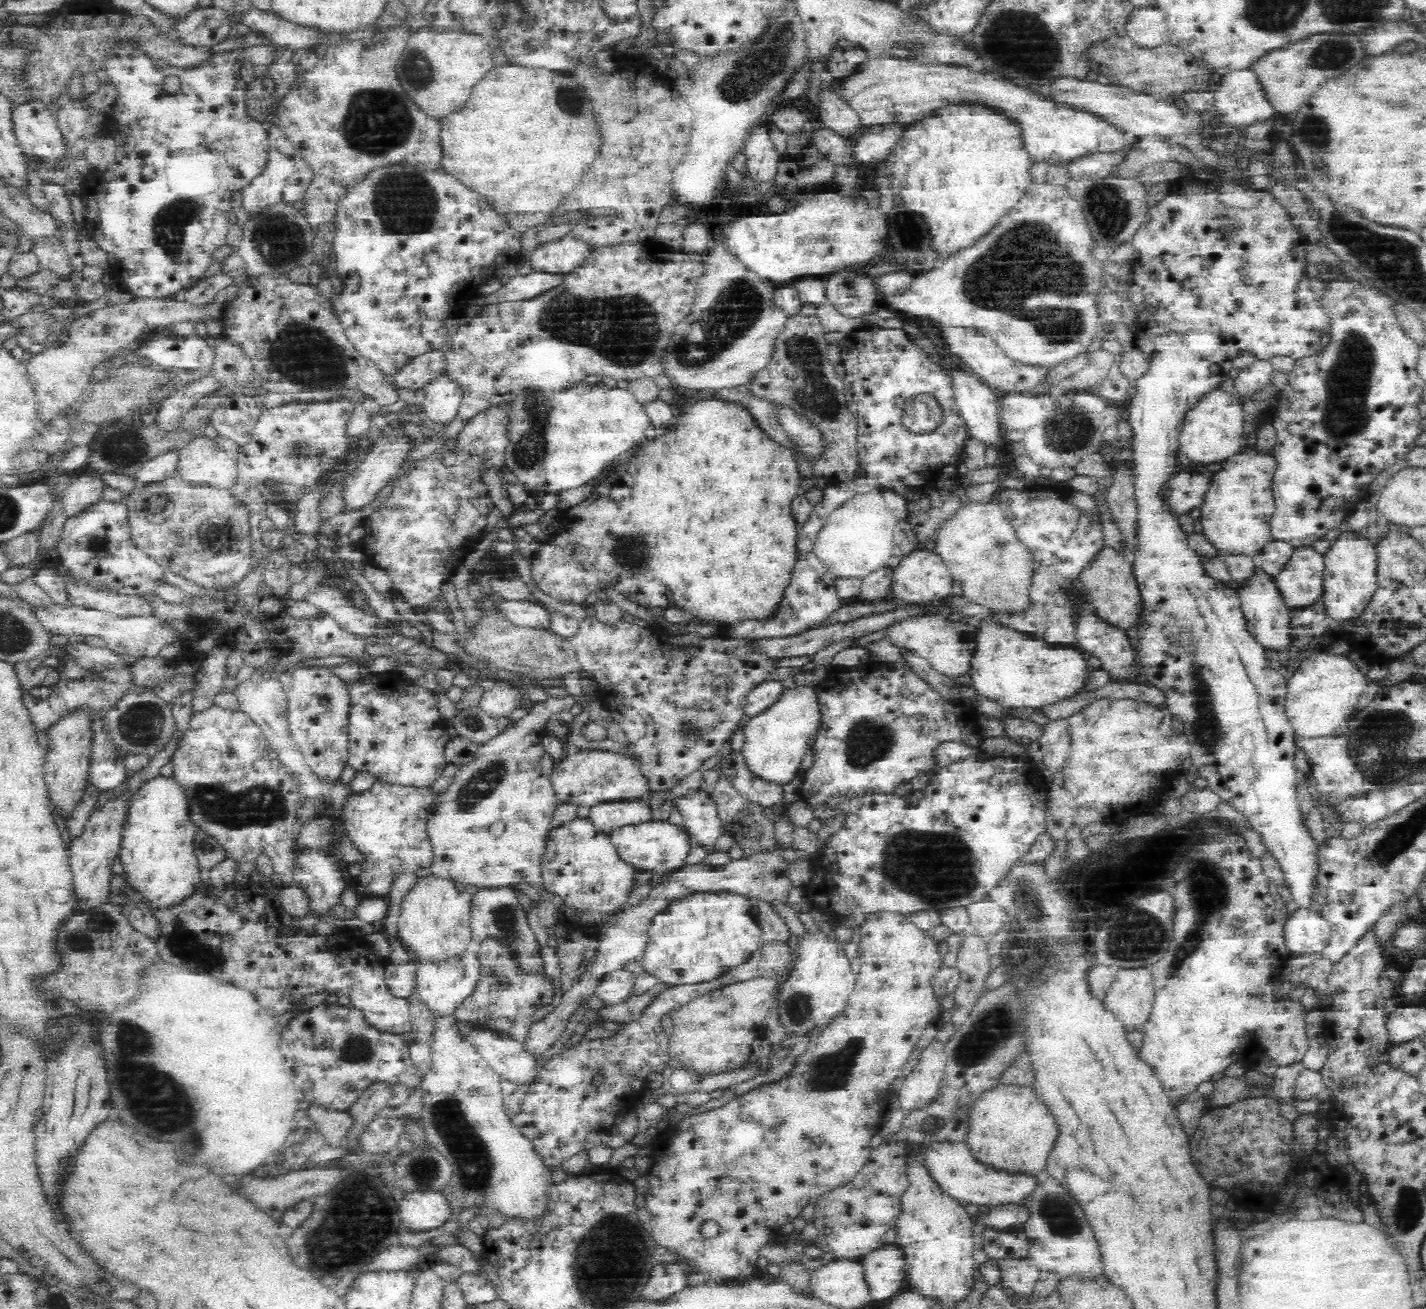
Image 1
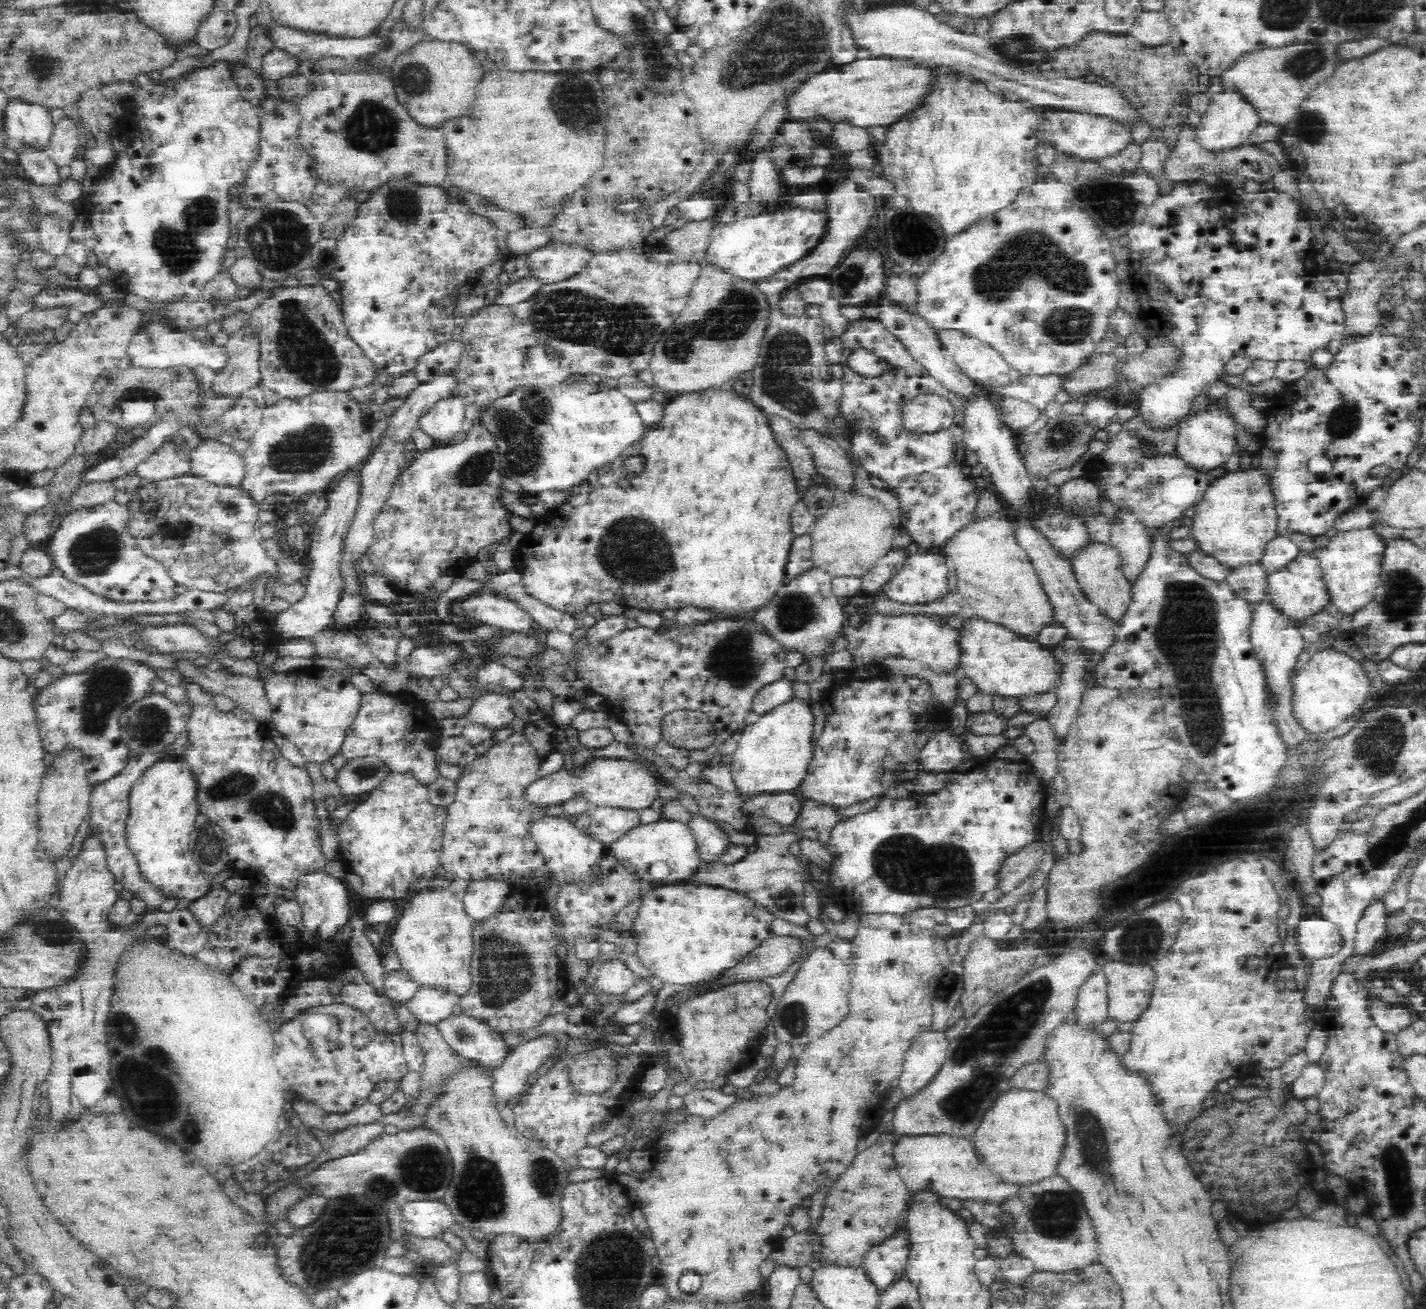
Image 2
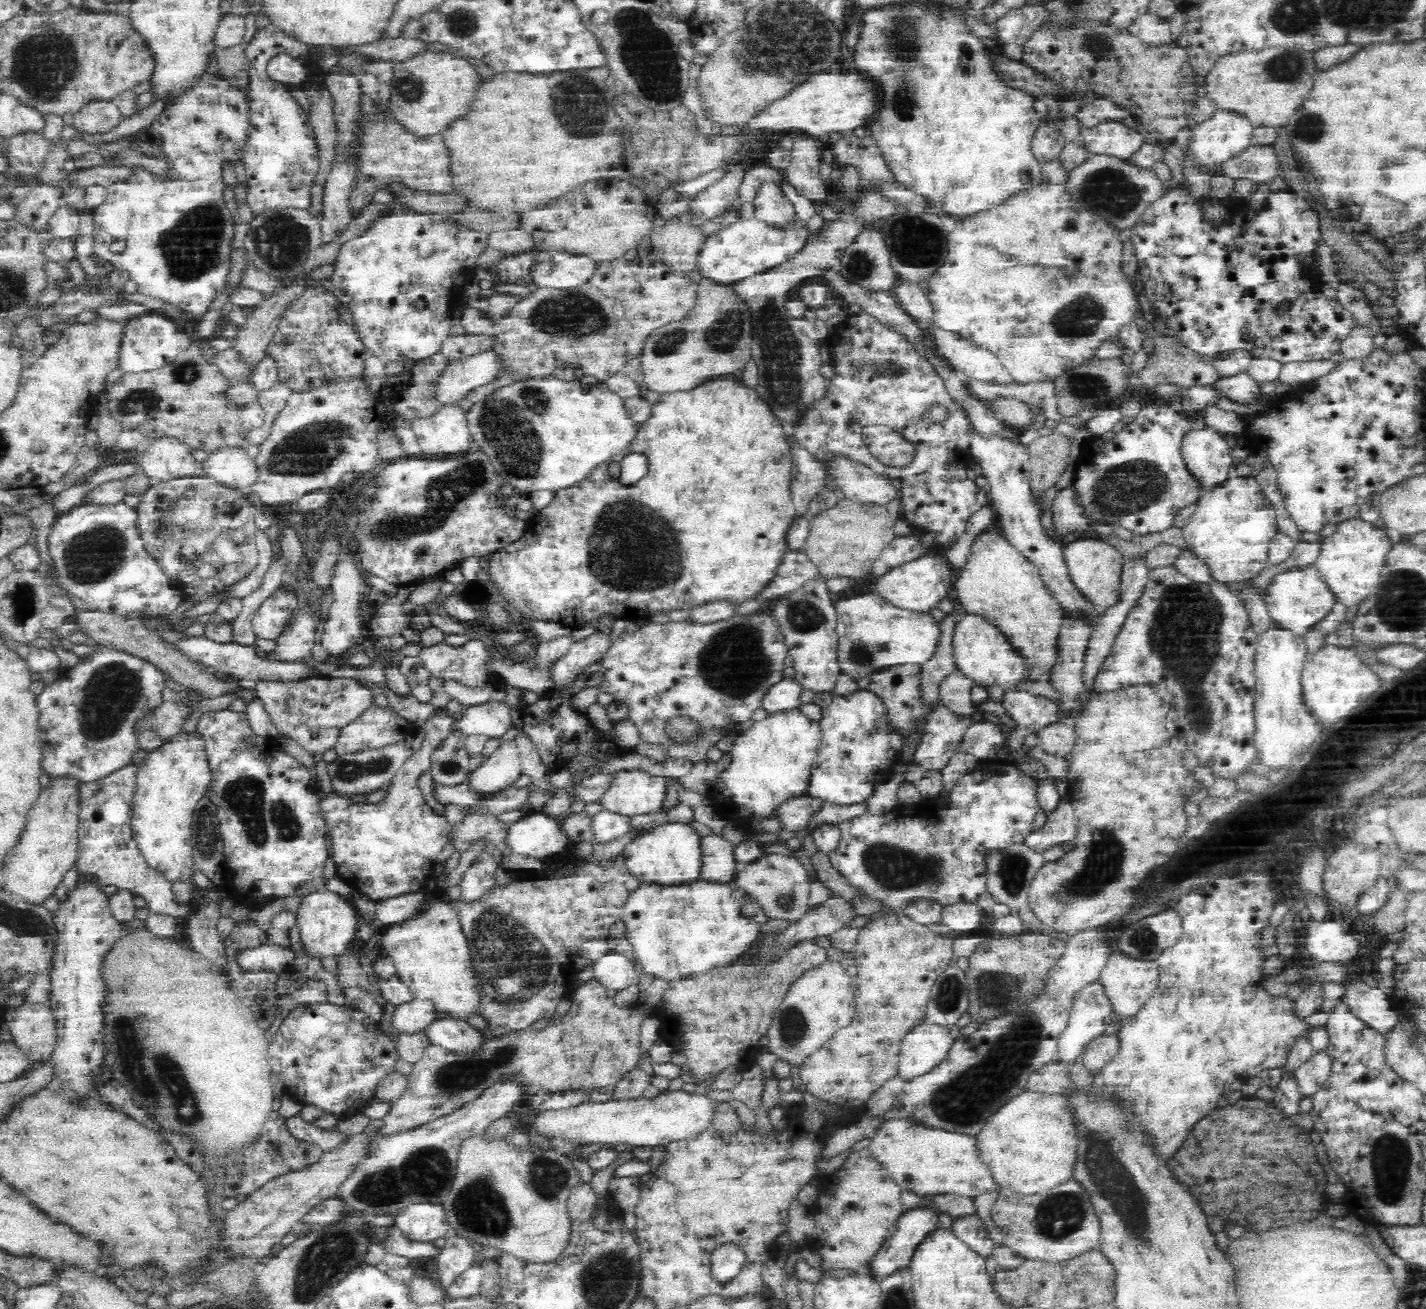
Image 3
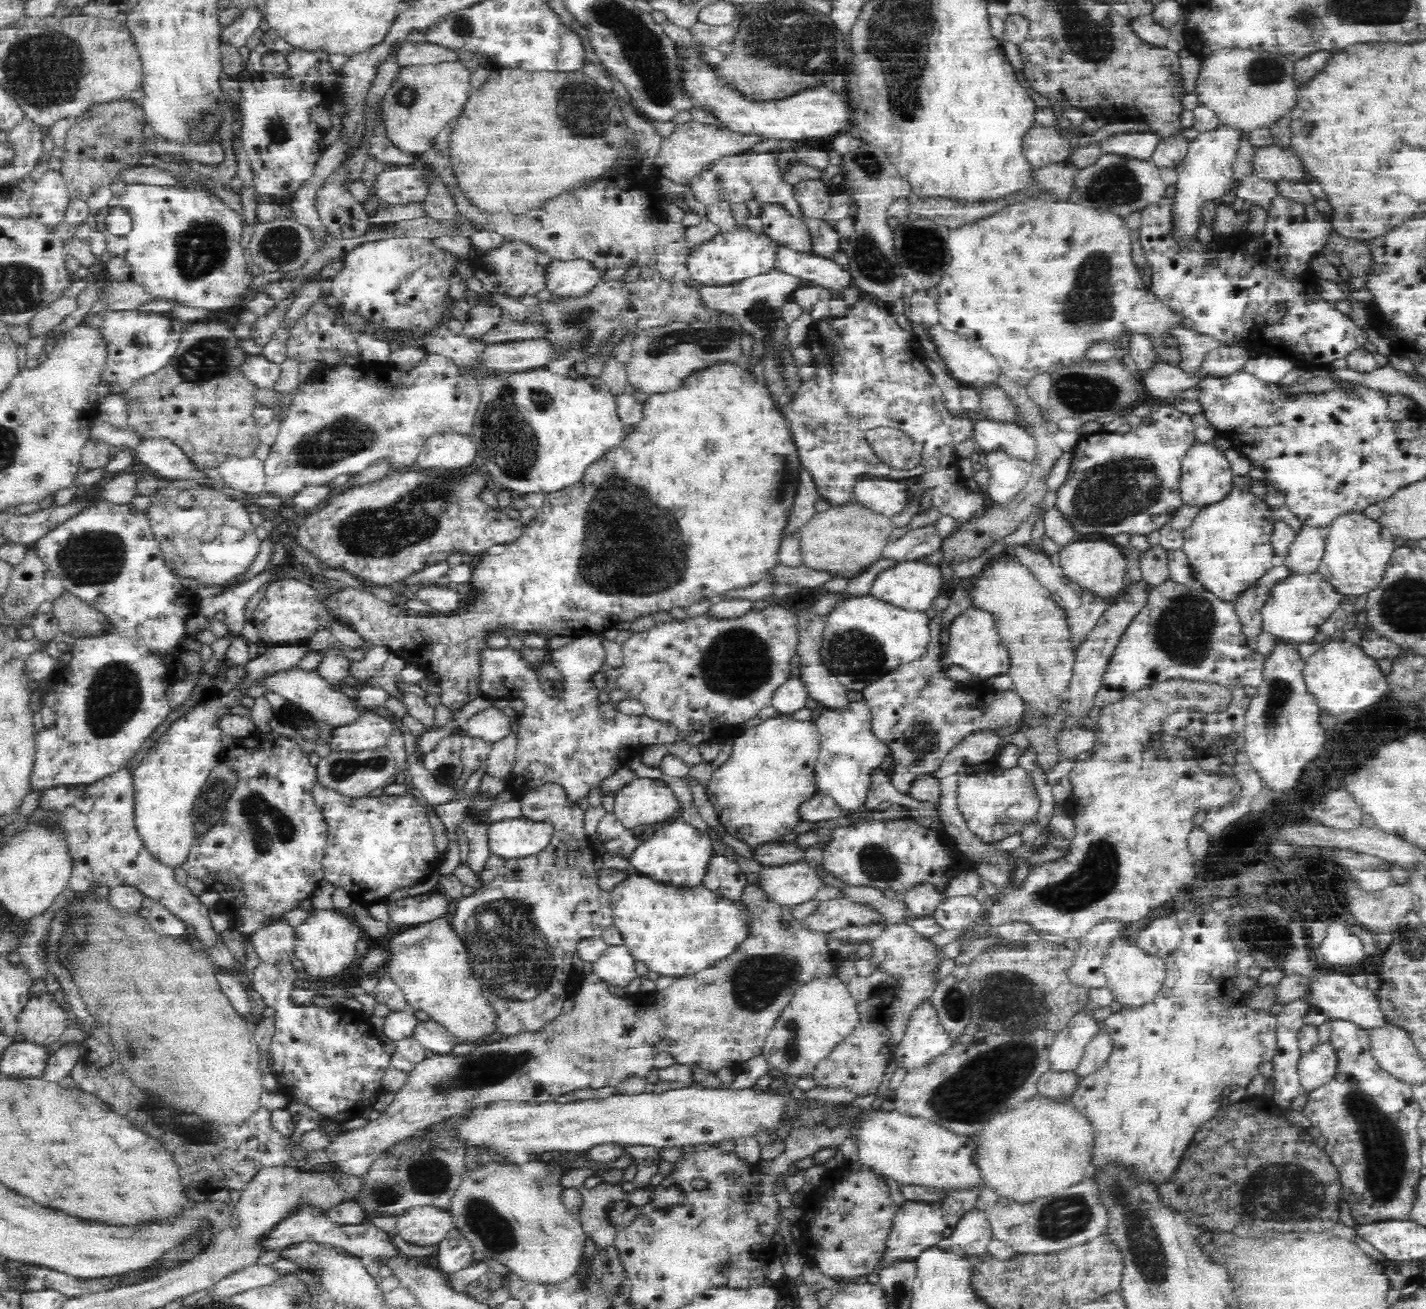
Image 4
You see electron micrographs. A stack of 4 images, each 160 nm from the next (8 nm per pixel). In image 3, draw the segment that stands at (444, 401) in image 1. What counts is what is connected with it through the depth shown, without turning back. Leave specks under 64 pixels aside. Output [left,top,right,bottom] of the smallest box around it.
[410,402,470,456]

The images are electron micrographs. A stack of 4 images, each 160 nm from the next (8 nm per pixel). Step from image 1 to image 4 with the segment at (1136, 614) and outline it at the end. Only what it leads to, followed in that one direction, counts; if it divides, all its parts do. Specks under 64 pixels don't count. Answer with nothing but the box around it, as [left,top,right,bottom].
[1056,540,1126,600]

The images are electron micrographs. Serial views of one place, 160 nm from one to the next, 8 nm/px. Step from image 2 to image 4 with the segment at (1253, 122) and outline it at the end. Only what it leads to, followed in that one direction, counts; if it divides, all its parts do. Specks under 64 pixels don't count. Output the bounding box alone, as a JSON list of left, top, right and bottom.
[1174,123,1242,239]

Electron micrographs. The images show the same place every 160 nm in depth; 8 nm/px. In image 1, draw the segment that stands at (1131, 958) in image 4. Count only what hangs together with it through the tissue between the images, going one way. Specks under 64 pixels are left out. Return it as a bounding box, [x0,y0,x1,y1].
[1105,968,1155,1029]

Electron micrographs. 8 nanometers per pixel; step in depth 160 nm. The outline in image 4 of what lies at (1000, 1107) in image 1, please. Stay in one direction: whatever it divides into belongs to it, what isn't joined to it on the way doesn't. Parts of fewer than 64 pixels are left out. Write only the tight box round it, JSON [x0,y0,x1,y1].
[976,1093,1094,1203]

